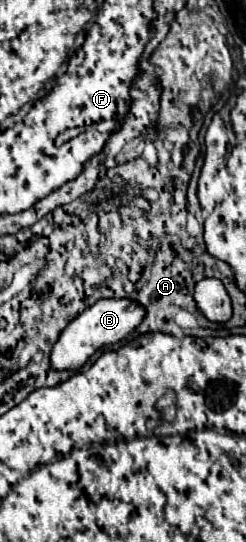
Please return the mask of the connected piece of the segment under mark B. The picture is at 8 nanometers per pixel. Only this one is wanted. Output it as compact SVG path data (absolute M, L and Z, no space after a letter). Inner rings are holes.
M99 299L95 305L87 307L77 319L73 319L65 331L61 333L59 341L51 351L51 367L53 369L79 369L95 351L105 345L117 343L125 339L135 327L141 325L145 317L145 307L131 299Z

